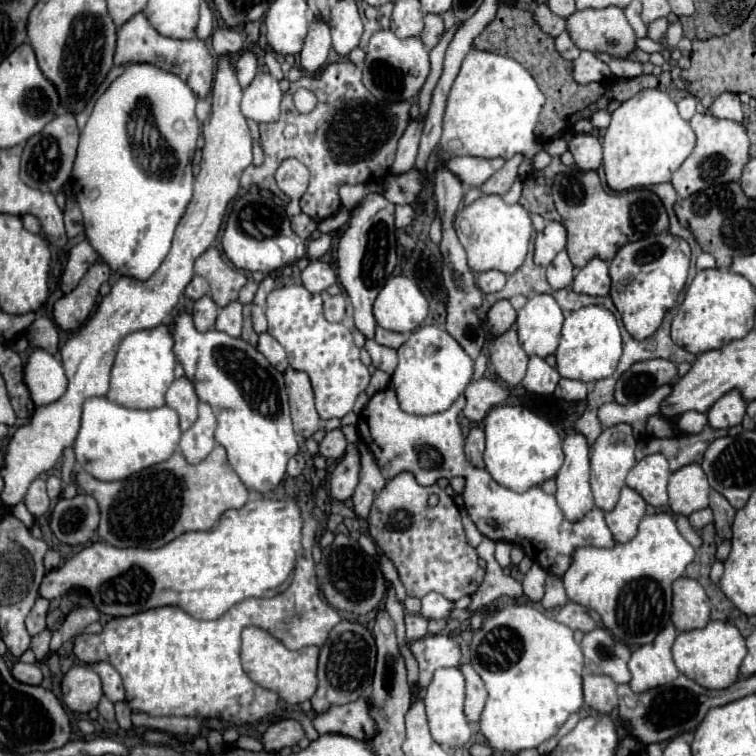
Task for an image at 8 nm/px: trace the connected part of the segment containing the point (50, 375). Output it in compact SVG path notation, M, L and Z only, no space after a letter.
M35 348L29 354L23 370L23 380L27 382L35 406L55 402L67 388L63 364L43 348Z

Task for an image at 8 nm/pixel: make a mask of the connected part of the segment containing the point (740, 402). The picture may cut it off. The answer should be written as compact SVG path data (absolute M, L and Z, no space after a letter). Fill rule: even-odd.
M731 390L725 396L721 396L707 412L709 424L713 428L731 428L743 422L747 414L747 400L741 396L739 390Z

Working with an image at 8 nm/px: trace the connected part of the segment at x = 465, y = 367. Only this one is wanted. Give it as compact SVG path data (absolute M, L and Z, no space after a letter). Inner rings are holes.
M421 326L415 332L411 332L407 336L407 342L397 350L399 356L399 364L395 368L395 372L391 374L391 386L397 392L397 400L403 412L407 414L435 414L435 412L443 412L447 410L453 400L463 394L465 386L471 382L471 374L473 374L473 360L467 356L467 352L455 342L455 338L451 338L451 334L447 334L447 330L439 328L439 326Z

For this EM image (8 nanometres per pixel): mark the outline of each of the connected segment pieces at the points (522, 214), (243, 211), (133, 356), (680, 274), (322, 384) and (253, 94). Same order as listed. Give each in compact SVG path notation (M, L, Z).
M481 196L455 216L455 232L467 252L473 272L499 270L503 274L513 274L527 256L533 226L529 212L521 204L509 206L501 200L501 196Z
M247 192L245 196L233 202L233 210L227 218L227 226L223 232L223 252L239 270L267 270L273 272L287 264L297 262L305 256L303 240L291 230L289 218L281 206L273 200L261 198L259 194Z
M161 324L151 330L139 330L127 334L119 344L115 364L111 370L111 388L107 398L125 408L161 408L165 404L165 392L171 386L175 370L173 336L171 326Z
M663 232L651 238L625 244L623 248L619 248L615 258L609 262L611 298L613 298L615 308L621 314L625 330L635 340L649 338L659 328L665 314L677 302L687 282L689 258L691 258L689 244L683 238Z
M299 284L275 288L267 296L269 334L285 348L289 366L309 374L315 390L315 408L323 422L343 418L353 410L357 396L367 388L371 374L361 362L353 334L343 324L331 324L323 316L321 294L311 294Z
M259 72L255 80L243 90L241 112L245 118L255 122L277 122L279 120L281 90L279 82L271 74Z

